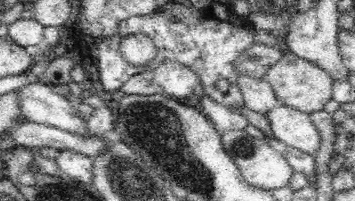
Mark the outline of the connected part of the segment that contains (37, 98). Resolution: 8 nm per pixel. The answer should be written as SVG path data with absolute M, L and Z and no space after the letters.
M44 81L34 82L17 91L20 110L27 120L69 131L74 135L92 137L86 128L88 120L80 116L77 104L66 96L55 93L51 84Z

